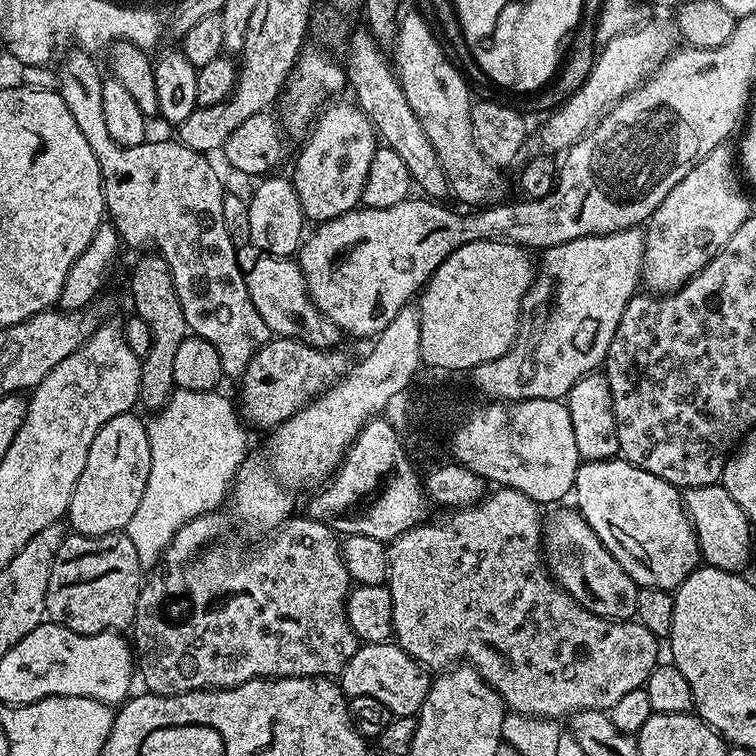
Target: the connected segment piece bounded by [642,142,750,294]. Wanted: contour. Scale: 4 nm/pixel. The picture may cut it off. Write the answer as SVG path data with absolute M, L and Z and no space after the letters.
M725 142L714 146L706 158L699 160L662 198L654 214L646 221L643 283L652 294L677 292L690 277L698 274L719 254L722 246L734 238L734 230L750 215L748 196L738 171L738 156L733 145Z

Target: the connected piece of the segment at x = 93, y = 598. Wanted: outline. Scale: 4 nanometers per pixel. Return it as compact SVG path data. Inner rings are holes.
M123 531L105 536L68 534L52 559L44 611L51 623L66 626L79 636L124 630L136 616L141 583L137 551Z

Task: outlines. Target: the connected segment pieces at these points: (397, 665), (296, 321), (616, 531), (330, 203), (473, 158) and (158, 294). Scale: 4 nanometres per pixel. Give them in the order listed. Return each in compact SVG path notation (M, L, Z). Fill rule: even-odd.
M395 642L361 643L338 677L340 689L345 696L374 698L382 702L382 706L386 706L393 717L416 716L432 682L429 669L419 664L410 654L406 654L406 650L402 650Z
M260 254L260 255L257 255L257 256L256 256L256 257L255 257L255 258L256 258L256 259L257 259L257 260L256 260L256 261L254 261L254 262L253 262L253 264L252 264L252 269L251 269L251 268L250 268L250 267L249 267L249 268L248 268L248 269L247 269L247 272L246 272L246 275L245 275L245 278L244 278L244 281L245 281L245 282L246 282L246 286L247 286L247 287L248 287L248 289L249 289L249 290L250 290L250 302L254 302L254 310L258 310L258 314L262 314L262 322L266 322L266 326L267 326L267 327L268 327L268 331L269 331L269 333L271 333L271 335L272 335L272 336L273 336L273 337L276 337L276 338L291 338L291 339L293 339L293 340L303 340L303 341L304 341L304 343L306 343L306 344L308 344L308 345L309 345L309 346L310 346L310 347L312 347L312 348L322 348L322 349L325 349L325 350L332 350L332 349L335 349L335 348L336 348L336 347L337 347L337 345L339 345L339 344L336 344L336 343L338 343L338 342L339 342L339 340L340 340L340 339L342 339L342 333L341 333L341 331L340 331L340 328L339 328L339 327L338 327L338 326L334 326L334 325L333 325L333 324L331 324L331 322L329 322L329 320L328 320L328 319L326 319L326 317L324 317L324 316L322 316L322 315L317 315L317 311L316 311L316 304L315 304L315 302L314 302L314 301L312 301L312 299L310 299L310 297L309 297L309 296L308 296L308 287L307 287L307 286L306 286L306 278L305 278L305 277L304 277L304 275L303 275L303 274L302 274L302 270L301 270L301 269L300 269L300 266L299 266L299 263L297 263L297 261L296 261L296 260L295 260L295 259L292 259L292 258L289 258L289 257L287 257L287 256L269 256L269 255L267 255L267 254ZM316 315L317 315L317 316L316 316ZM304 316L313 316L313 317L315 317L315 316L316 316L316 317L315 317L315 319L316 319L316 320L312 320L312 321L310 321L310 322L309 322L309 324L308 324L308 333L306 333L306 334L304 334Z
M613 458L610 460L586 460L581 463L580 468L576 472L574 497L575 496L576 501L574 501L574 507L576 511L579 512L581 518L588 523L590 530L594 530L594 534L598 534L602 546L606 546L606 550L610 550L610 554L614 554L618 566L622 566L622 570L626 570L626 574L630 574L630 578L634 578L634 582L640 588L661 588L667 592L672 592L679 588L680 583L701 563L698 538L694 534L692 524L689 522L688 515L684 509L681 489L674 487L669 480L658 478L658 474L650 474L646 470L634 466L629 460L623 458Z
M352 102L331 104L317 115L304 149L296 156L296 169L290 173L298 202L302 202L305 217L316 220L312 222L333 220L360 204L370 158L374 158L378 147L376 130L363 110Z
M401 11L396 25L396 49L392 54L390 52L396 77L406 94L406 102L410 102L410 110L418 114L426 138L430 138L438 153L442 170L446 170L451 195L456 195L464 204L487 205L497 199L501 173L480 153L472 137L473 93L462 74L458 74L458 70L450 66L446 54L442 54L442 46L432 33L432 25L419 11L416 12Z
M144 254L132 268L132 304L136 307L138 320L146 322L150 330L150 348L143 353L140 361L140 398L139 403L150 409L160 410L176 388L174 382L174 358L178 346L188 335L186 314L182 314L182 302L178 302L178 290L170 278L170 270L159 254Z

